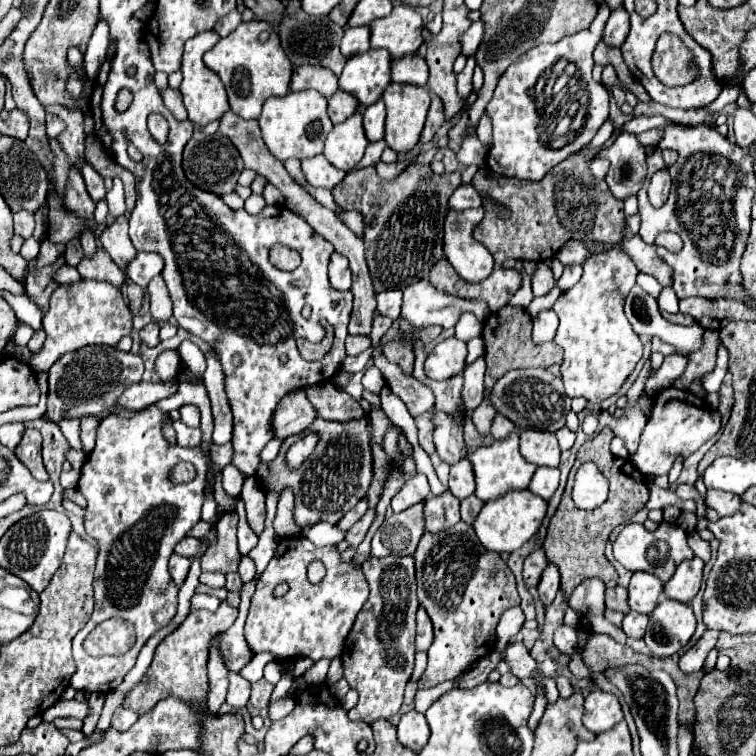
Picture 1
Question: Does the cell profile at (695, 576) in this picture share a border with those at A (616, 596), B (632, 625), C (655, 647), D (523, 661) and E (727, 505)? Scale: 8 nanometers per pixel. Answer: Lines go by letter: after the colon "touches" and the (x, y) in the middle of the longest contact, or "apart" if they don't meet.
A: apart
B: apart
C: touches (676, 600)
D: apart
E: apart

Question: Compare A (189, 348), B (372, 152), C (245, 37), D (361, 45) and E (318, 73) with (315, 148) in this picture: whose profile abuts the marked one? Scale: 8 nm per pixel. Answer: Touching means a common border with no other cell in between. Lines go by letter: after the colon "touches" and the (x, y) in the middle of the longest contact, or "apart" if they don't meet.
A: apart
B: apart
C: touches (268, 99)
D: apart
E: touches (311, 89)

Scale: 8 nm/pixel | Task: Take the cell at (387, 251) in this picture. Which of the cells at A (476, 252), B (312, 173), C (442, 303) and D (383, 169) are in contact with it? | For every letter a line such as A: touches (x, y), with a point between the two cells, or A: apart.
A: touches (442, 232)
B: touches (340, 181)
C: touches (415, 282)
D: touches (391, 178)

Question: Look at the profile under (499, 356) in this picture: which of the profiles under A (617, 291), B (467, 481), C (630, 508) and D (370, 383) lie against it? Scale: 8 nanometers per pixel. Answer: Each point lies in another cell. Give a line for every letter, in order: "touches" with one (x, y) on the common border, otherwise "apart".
A: touches (561, 349)
B: apart
C: apart
D: apart

